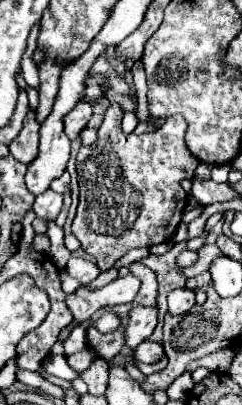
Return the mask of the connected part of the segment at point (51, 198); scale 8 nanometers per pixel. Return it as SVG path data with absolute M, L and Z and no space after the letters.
M45 191L41 193L35 203L33 203L33 213L35 217L39 219L45 219L45 221L55 221L59 211L61 211L61 205L63 205L63 197L55 191Z

